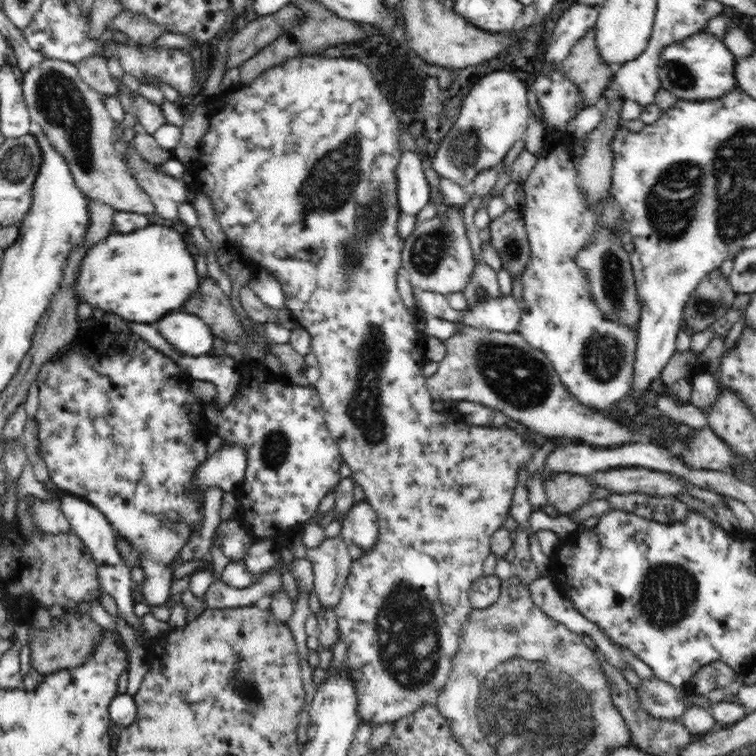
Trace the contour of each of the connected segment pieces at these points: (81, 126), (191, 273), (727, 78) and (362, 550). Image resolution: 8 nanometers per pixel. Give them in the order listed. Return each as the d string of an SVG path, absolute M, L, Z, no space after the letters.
M44 58L38 67L20 72L25 103L32 122L37 122L48 141L64 155L76 186L87 198L111 206L116 211L137 212L152 216L155 206L144 188L132 177L126 162L112 145L115 122L110 118L102 96L82 81L70 62Z
M149 224L146 228L128 234L112 232L103 241L92 245L82 259L82 266L76 280L76 297L78 303L86 302L92 309L100 309L104 313L115 314L124 321L151 324L162 318L162 314L184 308L186 298L190 300L198 288L198 274L194 256L188 252L184 235L171 226Z
M698 32L662 50L659 61L661 86L678 99L698 101L718 99L738 88L734 78L735 56L721 39L707 32Z
M367 500L356 502L343 516L340 535L354 559L366 555L377 544L377 514Z

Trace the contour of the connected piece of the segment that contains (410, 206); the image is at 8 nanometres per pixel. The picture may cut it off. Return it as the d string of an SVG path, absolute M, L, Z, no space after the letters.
M408 150L403 151L395 168L396 192L402 213L416 215L431 200L421 157Z

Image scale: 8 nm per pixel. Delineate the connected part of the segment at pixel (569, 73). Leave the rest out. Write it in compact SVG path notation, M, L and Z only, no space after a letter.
M594 26L577 40L562 63L561 72L580 89L582 108L599 102L615 70L613 66L605 64L598 53Z

